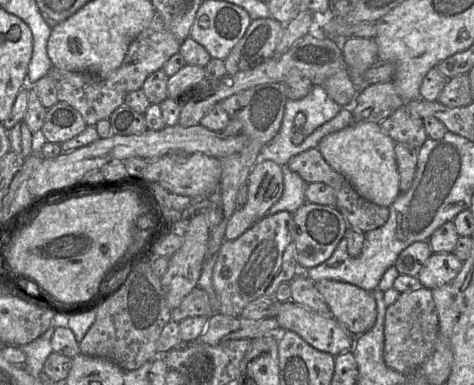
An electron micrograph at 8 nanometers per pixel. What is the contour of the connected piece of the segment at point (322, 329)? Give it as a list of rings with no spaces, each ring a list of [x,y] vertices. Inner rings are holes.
[[[291,300],[282,302],[276,315],[281,331],[293,331],[315,349],[334,357],[352,351],[355,337],[333,317],[320,315]]]

